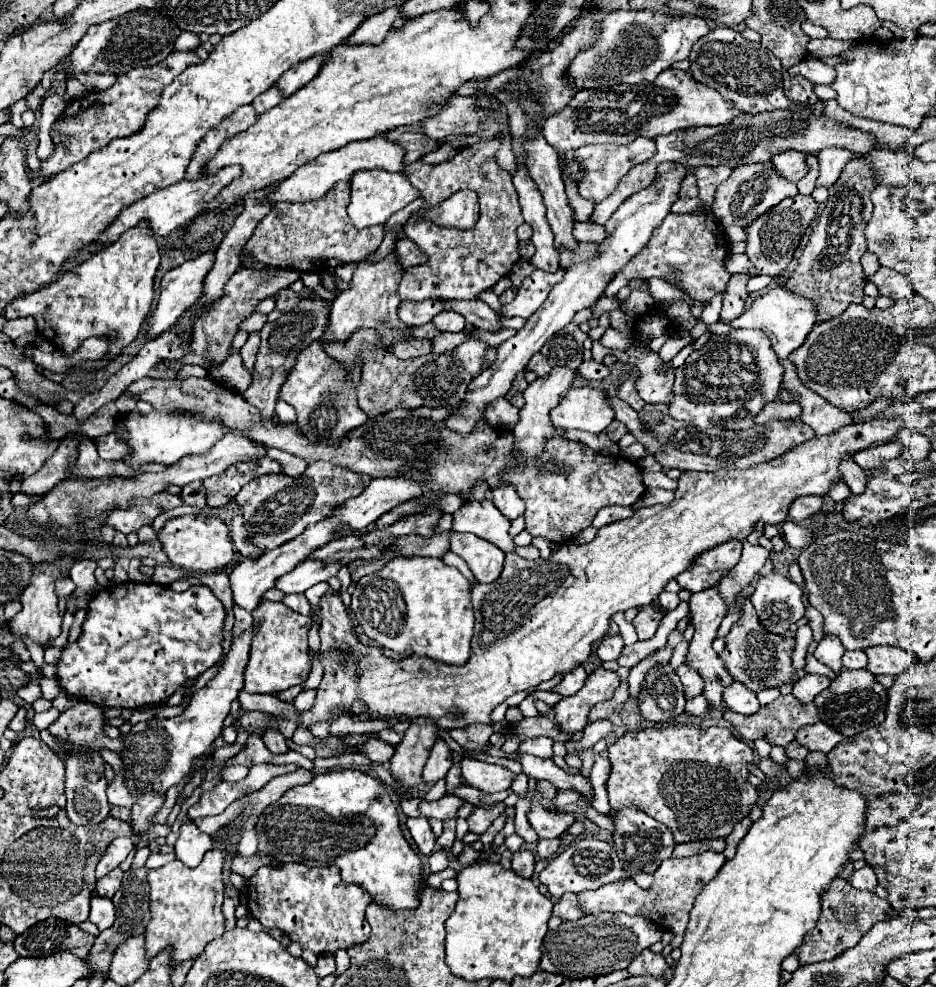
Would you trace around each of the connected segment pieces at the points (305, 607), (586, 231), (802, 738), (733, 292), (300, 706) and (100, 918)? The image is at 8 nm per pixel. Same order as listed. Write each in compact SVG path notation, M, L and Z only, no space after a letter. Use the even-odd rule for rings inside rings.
M287 594L287 596L283 598L283 604L289 606L291 610L299 612L299 614L305 614L305 616L309 614L309 602L307 602L305 594Z
M575 222L573 232L575 232L575 238L577 238L579 242L595 242L595 244L599 244L599 242L603 242L603 238L605 238L605 228L599 226L599 224Z
M823 722L803 726L797 732L797 742L799 744L803 744L809 750L819 750L823 754L829 754L841 740L843 740L843 736L839 736L839 732L835 732L833 728L829 728Z
M731 276L725 294L723 294L723 310L721 310L721 320L731 322L733 318L739 318L745 310L745 298L747 298L747 276Z
M311 689L302 691L293 701L294 706L299 711L310 710L314 705L314 699L316 696L316 690Z
M93 896L91 898L91 914L89 920L99 928L99 930L107 930L111 928L111 924L115 922L115 910L113 910L113 902L109 898L101 898L101 896Z

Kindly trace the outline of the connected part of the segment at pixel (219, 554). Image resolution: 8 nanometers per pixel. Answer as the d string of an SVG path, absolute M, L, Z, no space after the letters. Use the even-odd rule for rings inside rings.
M179 516L171 518L159 530L159 542L173 566L191 572L217 572L231 564L233 544L229 538L229 526L219 516Z

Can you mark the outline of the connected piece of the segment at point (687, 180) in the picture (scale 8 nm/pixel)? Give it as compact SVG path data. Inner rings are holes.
M687 174L683 178L679 196L683 196L683 198L697 198L697 182L695 182L695 176L693 174Z

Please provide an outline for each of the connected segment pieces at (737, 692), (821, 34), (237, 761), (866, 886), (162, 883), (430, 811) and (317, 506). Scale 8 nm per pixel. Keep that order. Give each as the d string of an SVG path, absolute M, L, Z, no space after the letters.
M733 682L731 686L723 690L723 702L729 710L739 712L739 714L753 714L761 706L757 702L755 692L751 692L745 684L739 684L739 682Z
M805 20L801 28L803 28L803 32L805 32L805 34L807 34L809 38L827 38L827 36L829 36L825 28L819 28L819 26L815 26L815 24L811 24L809 20Z
M249 737L247 743L245 750L239 752L224 764L225 768L231 765L251 767L261 763L272 763L275 765L295 763L299 764L301 768L305 768L305 770L313 770L315 768L315 764L311 760L307 760L305 756L301 756L295 750L289 750L285 754L273 754L269 752L262 739L258 737Z
M863 866L861 870L853 870L853 874L847 880L859 890L873 890L879 884L871 866Z
M215 848L205 854L197 868L187 868L179 860L173 860L157 870L149 870L149 908L151 920L145 926L145 952L147 960L171 946L171 964L183 964L203 954L205 946L225 932L225 916L221 912L225 882L223 882L225 852Z
M443 796L437 802L429 802L429 800L421 800L419 804L419 812L423 818L437 818L437 820L447 820L447 818L455 818L457 808L463 804L461 798L457 796Z
M313 462L299 478L291 478L287 474L259 476L251 480L251 484L245 484L233 500L241 510L247 532L251 532L251 540L255 540L255 544L259 544L263 550L273 550L299 536L307 524L329 516L335 506L359 496L369 482L369 476L355 474L331 462Z

